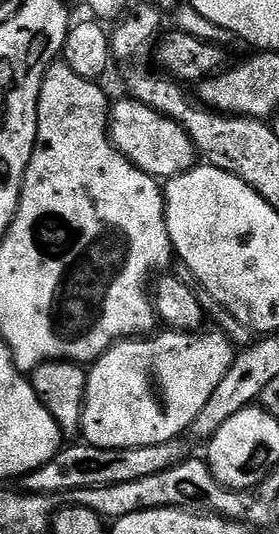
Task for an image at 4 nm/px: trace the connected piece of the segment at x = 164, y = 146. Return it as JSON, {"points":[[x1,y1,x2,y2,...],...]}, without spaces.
{"points":[[124,95,121,101,111,102,108,110,108,137,112,140,112,146,126,159,130,159,134,167,157,179,177,177,196,168,198,164,196,144,183,127,146,107,141,101,132,100,128,95]]}

